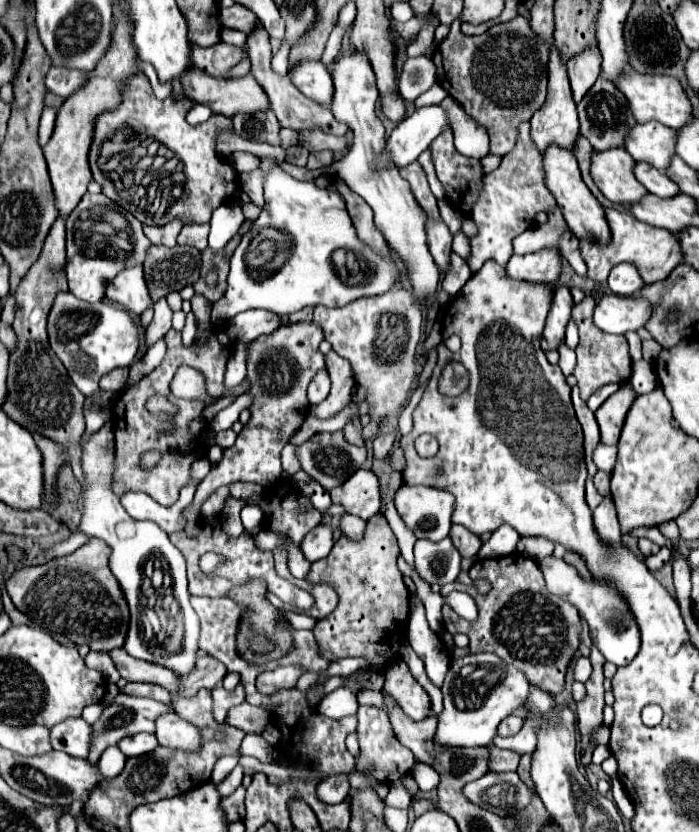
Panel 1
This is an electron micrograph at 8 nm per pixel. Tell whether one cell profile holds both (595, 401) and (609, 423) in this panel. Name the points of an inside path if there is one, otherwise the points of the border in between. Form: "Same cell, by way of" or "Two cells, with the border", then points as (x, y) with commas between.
Two cells, with the border (595, 412), (622, 385)

